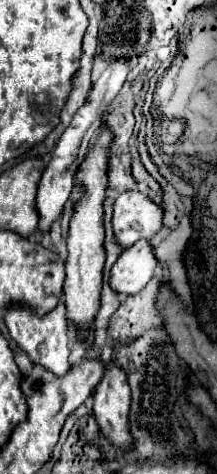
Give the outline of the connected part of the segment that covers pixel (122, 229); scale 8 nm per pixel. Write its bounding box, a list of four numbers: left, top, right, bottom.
[113,191,163,247]

